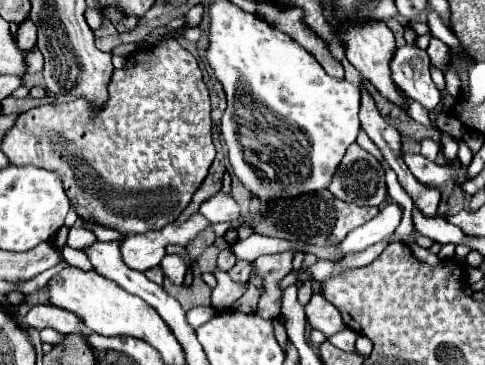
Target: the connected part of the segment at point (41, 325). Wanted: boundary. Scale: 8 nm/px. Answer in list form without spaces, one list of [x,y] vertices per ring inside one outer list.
[[[50,304],[34,306],[24,316],[24,322],[28,326],[34,326],[38,331],[46,328],[86,328],[82,326],[82,322],[78,322],[78,318],[74,318],[74,314],[66,310],[58,310],[58,306],[50,306]]]

